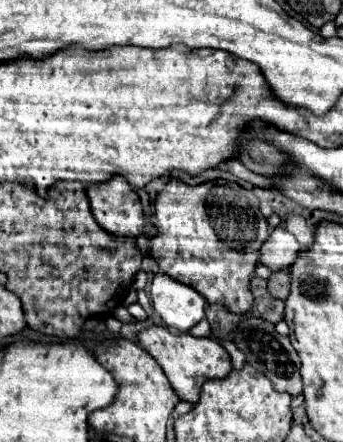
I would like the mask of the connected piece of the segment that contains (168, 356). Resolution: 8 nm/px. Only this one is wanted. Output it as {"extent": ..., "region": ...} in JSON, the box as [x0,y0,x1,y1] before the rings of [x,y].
{"extent":[139,326,233,404],"region":[[[151,326],[139,334],[139,342],[163,368],[163,372],[169,378],[177,396],[181,400],[191,402],[191,404],[197,404],[203,382],[213,380],[213,378],[225,378],[233,370],[227,350],[219,342],[215,342],[213,338],[195,338],[191,334],[177,334],[175,336],[167,328]]]}

